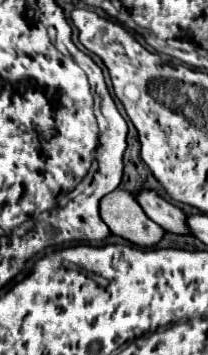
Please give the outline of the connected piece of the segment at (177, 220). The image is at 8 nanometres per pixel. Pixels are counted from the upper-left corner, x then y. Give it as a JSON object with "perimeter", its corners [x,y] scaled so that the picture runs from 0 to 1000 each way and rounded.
{"perimeter":[[[678,530],[649,546],[649,563],[697,592],[697,603],[736,625],[755,625],[784,648],[841,654],[841,659],[909,659],[909,642],[889,631],[889,603],[851,580],[832,580],[822,569],[774,558],[745,535]]]}

